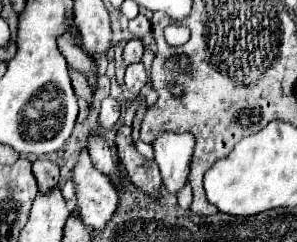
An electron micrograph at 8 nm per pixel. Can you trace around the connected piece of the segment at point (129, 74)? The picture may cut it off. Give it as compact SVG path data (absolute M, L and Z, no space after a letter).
M134 63L134 65L128 65L126 67L126 87L128 91L132 91L134 95L140 95L148 83L148 75L144 71L144 65L142 63Z

